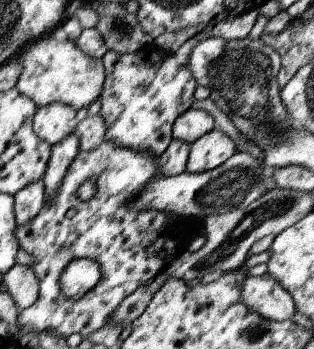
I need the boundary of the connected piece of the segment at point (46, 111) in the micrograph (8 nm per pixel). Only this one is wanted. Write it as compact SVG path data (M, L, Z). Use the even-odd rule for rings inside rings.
M50 103L39 107L33 117L34 133L38 135L38 139L51 146L58 145L75 132L78 125L76 112L73 107L63 103Z

